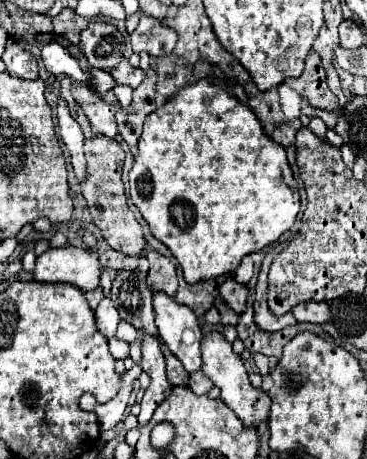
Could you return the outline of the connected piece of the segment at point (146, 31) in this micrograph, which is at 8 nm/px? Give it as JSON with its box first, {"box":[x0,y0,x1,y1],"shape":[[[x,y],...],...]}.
{"box":[131,17,177,57],"shape":[[[141,17],[137,29],[131,33],[131,45],[135,53],[147,51],[153,57],[165,57],[175,49],[177,33],[171,27],[165,27],[159,19]]]}

